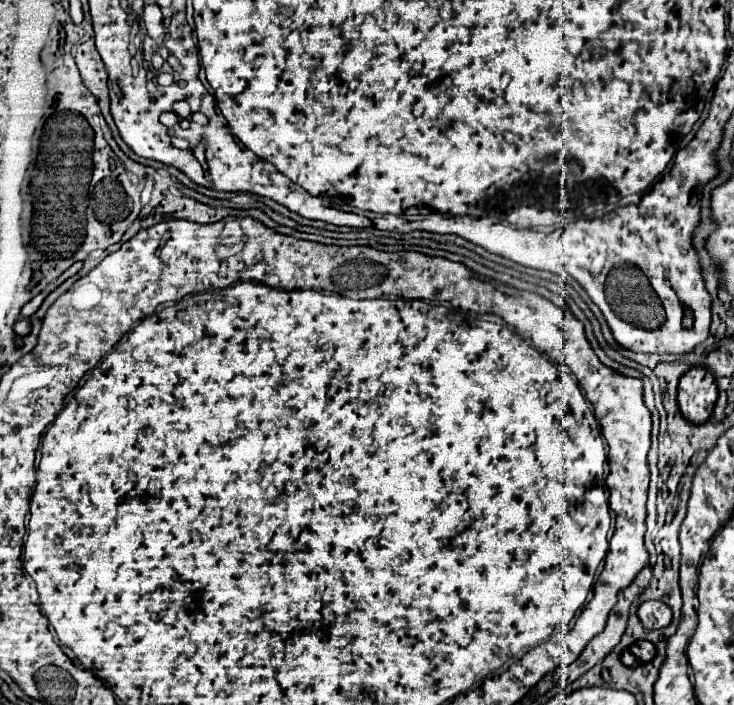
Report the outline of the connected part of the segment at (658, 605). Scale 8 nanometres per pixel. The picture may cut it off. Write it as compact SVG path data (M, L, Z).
M649 600L639 606L639 620L647 630L659 630L671 624L671 608L663 602Z

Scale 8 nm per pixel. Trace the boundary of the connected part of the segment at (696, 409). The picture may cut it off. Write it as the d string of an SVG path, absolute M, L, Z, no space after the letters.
M691 368L679 382L679 408L687 422L703 424L711 418L717 400L717 384L705 368Z

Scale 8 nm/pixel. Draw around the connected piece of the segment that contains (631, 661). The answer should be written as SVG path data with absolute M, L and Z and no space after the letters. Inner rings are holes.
M639 640L635 644L631 644L629 648L625 648L625 652L621 654L621 662L625 666L641 666L649 660L655 658L655 644L651 644L649 640Z

